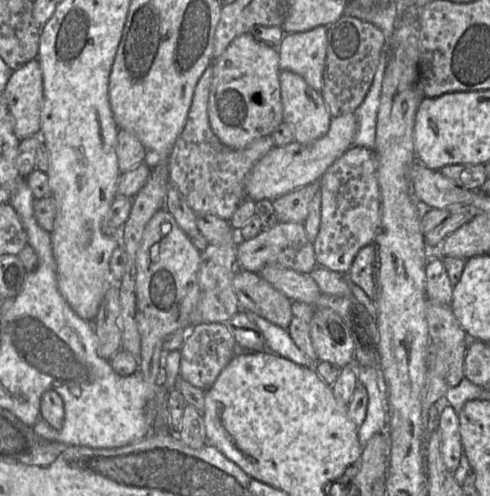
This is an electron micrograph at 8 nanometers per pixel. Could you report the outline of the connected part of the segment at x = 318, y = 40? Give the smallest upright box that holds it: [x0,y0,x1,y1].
[277,26,327,92]

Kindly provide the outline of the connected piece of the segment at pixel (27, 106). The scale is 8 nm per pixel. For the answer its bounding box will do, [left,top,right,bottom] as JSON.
[2,58,43,141]

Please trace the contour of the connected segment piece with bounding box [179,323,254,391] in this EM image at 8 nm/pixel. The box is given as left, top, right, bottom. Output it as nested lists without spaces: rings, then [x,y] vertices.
[[[202,323],[199,325],[195,325],[191,327],[187,333],[187,336],[184,340],[183,345],[180,348],[180,377],[182,377],[184,380],[192,384],[193,386],[197,387],[198,389],[201,389],[203,391],[207,391],[212,387],[214,384],[215,380],[217,379],[218,375],[221,373],[221,371],[225,368],[225,366],[231,361],[233,356],[237,352],[254,352],[254,351],[238,351],[238,346],[236,344],[236,341],[234,339],[234,336],[232,332],[230,331],[230,328],[227,323]]]

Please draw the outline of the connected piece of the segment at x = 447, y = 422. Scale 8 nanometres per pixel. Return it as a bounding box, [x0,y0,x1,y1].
[440,405,463,473]

